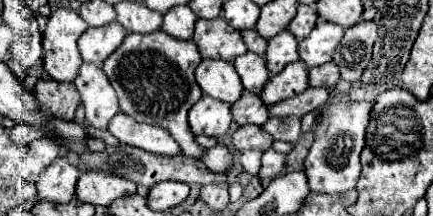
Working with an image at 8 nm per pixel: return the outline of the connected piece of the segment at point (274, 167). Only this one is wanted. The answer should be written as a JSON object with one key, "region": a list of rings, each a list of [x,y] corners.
{"region":[[[274,149],[264,151],[264,155],[262,155],[262,167],[260,167],[260,171],[258,171],[256,177],[262,177],[262,179],[270,177],[270,179],[274,179],[278,173],[280,173],[280,153],[276,153]]]}

